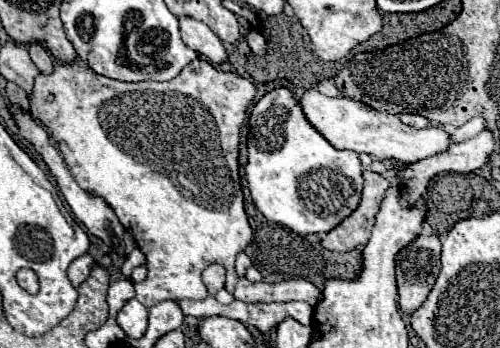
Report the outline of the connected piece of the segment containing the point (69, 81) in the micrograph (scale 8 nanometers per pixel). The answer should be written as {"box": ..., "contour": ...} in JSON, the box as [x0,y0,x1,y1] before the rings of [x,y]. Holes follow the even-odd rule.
{"box":[30,58,256,308],"contour":[[[196,58],[194,62],[190,62],[190,66],[186,66],[186,70],[182,70],[182,74],[178,74],[178,78],[172,78],[170,82],[152,82],[152,80],[144,80],[144,82],[136,82],[136,84],[120,82],[120,80],[100,76],[94,70],[90,70],[86,64],[76,64],[76,62],[60,64],[48,76],[38,74],[34,92],[30,98],[30,114],[32,114],[32,118],[40,120],[48,128],[50,136],[58,142],[58,150],[60,150],[64,162],[68,164],[70,174],[76,178],[78,186],[82,190],[86,190],[88,194],[104,198],[106,204],[114,210],[114,214],[122,222],[122,226],[134,236],[138,248],[146,254],[148,278],[134,284],[136,300],[142,302],[146,308],[158,304],[158,302],[164,302],[164,300],[176,300],[176,298],[202,300],[202,298],[206,298],[208,290],[206,290],[206,284],[202,282],[200,274],[212,262],[218,262],[226,268],[226,290],[234,292],[234,286],[238,282],[238,276],[234,272],[234,260],[252,240],[252,228],[248,224],[248,216],[244,210],[244,194],[242,194],[240,174],[238,174],[238,144],[240,144],[240,126],[246,118],[246,110],[252,104],[254,96],[256,96],[256,86],[250,80],[238,76],[236,72],[222,72],[214,64],[206,62],[204,58]],[[48,94],[54,96],[52,102],[46,102]]]}

